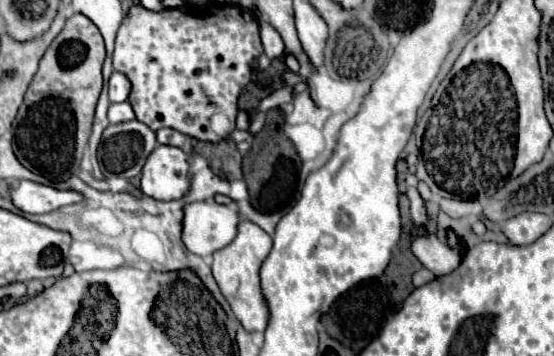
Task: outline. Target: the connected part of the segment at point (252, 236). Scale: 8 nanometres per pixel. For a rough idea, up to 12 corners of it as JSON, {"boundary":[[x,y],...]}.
{"boundary":[[238,223],[214,253],[212,275],[244,331],[270,319],[260,265],[272,249],[266,231]]}

